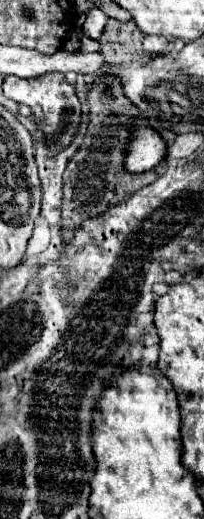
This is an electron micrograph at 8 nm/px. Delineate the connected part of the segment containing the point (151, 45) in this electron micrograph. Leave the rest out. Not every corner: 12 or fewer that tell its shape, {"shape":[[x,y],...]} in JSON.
{"shape":[[145,36],[147,54],[163,54],[169,40],[165,36]]}

